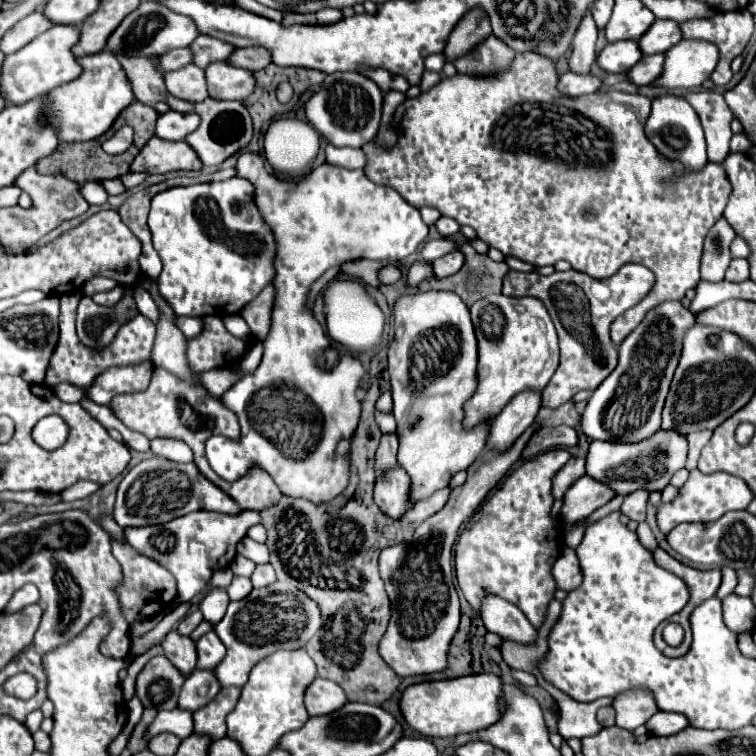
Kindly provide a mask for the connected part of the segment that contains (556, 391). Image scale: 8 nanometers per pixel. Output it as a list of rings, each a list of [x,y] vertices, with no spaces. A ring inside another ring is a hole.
[[[626,264],[616,272],[606,284],[612,296],[602,302],[592,296],[592,278],[578,270],[554,272],[552,276],[542,276],[538,272],[514,272],[510,270],[504,278],[502,294],[506,296],[534,296],[544,302],[560,340],[560,366],[552,376],[552,382],[542,390],[542,406],[558,408],[568,402],[580,390],[596,390],[618,364],[618,346],[610,338],[610,324],[624,314],[628,308],[636,306],[654,286],[654,274],[640,264]]]

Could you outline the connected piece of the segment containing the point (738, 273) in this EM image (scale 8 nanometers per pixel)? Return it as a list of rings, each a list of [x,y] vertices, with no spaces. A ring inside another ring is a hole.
[[[730,264],[726,280],[730,282],[744,282],[750,278],[750,266],[748,264]]]

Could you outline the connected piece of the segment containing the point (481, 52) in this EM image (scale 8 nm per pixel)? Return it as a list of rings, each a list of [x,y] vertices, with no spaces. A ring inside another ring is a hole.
[[[490,34],[484,42],[480,42],[480,46],[472,48],[464,56],[458,56],[452,64],[458,72],[486,76],[504,70],[512,62],[514,54],[516,52],[512,48],[508,48],[500,38]]]

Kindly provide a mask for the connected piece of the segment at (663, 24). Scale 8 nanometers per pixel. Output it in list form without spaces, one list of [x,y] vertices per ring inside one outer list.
[[[656,20],[650,30],[640,38],[640,48],[644,54],[658,54],[670,50],[674,44],[682,40],[682,30],[678,22],[672,20]]]

